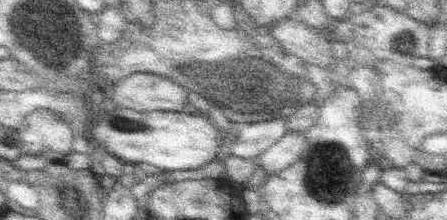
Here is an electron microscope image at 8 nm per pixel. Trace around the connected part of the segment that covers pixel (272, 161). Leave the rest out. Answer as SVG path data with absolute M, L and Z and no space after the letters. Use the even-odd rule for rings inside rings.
M286 132L276 144L272 144L268 150L262 152L262 156L256 158L258 166L262 166L266 176L280 174L282 170L290 168L296 160L300 160L306 146L306 132Z

